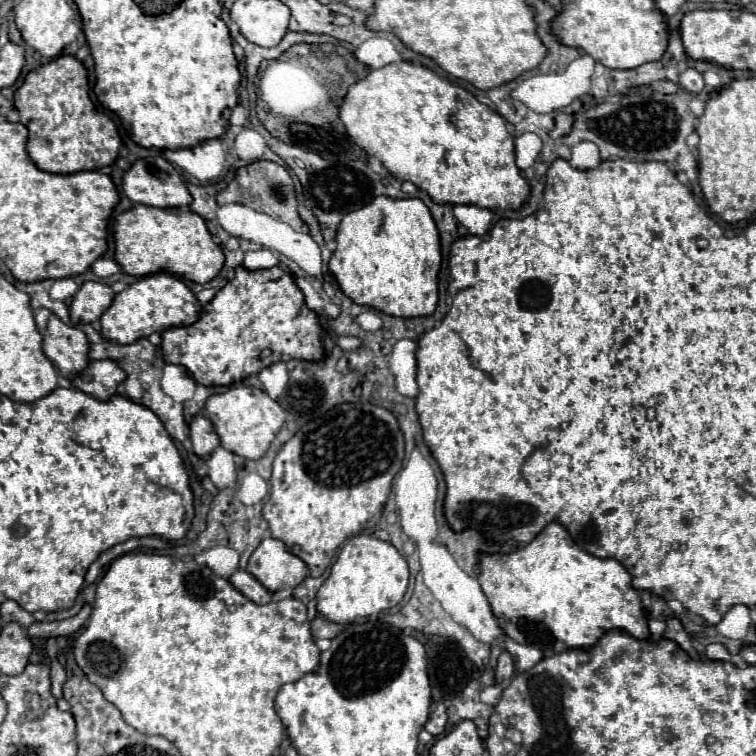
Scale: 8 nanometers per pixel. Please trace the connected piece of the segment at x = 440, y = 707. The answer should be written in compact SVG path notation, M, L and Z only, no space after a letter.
M436 702L432 712L430 712L430 718L426 722L426 730L432 734L432 736L438 736L444 732L446 728L446 722L448 722L448 716L446 716L446 706L442 702Z

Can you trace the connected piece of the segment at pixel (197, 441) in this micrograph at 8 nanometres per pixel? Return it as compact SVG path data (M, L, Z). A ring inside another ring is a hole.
M200 414L190 422L190 440L194 454L200 458L208 458L220 446L220 438L214 432L212 422Z

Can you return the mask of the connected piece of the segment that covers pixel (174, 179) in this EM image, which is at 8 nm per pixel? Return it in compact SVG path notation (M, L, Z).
M150 156L150 158L142 158L142 160L134 162L122 176L122 190L130 202L146 204L146 206L178 208L178 206L190 206L190 202L192 202L192 196L184 184L182 176L162 156Z

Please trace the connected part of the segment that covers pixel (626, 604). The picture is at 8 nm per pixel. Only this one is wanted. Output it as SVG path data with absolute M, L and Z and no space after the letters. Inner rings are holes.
M550 522L528 546L512 554L480 556L478 582L494 614L498 616L502 630L518 644L536 646L548 652L564 652L570 648L590 650L608 630L626 630L626 634L638 640L650 640L640 592L632 588L632 576L628 574L628 570L618 560L602 560L578 548L566 528L562 528L562 524L558 522Z

